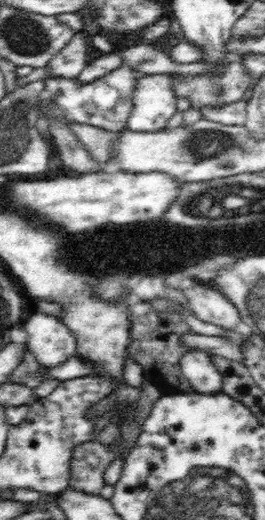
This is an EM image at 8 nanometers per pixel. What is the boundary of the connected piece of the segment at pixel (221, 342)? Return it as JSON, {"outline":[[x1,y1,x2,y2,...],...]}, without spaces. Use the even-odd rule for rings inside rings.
{"outline":[[190,330,181,337,181,342,196,347,198,350,204,350,211,355,222,356,232,360,233,362,244,363,241,346,235,346,228,337,200,335,199,333]]}

